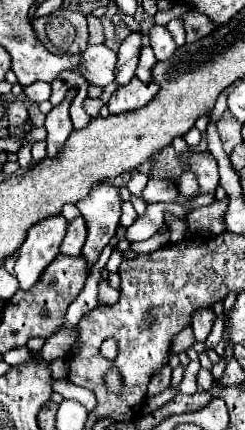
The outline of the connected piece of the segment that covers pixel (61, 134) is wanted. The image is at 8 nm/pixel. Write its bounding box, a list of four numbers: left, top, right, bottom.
[45,91,73,157]

